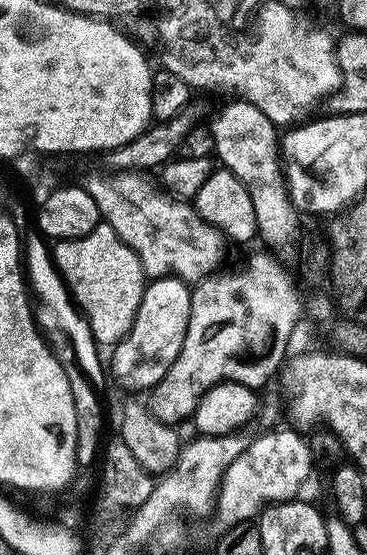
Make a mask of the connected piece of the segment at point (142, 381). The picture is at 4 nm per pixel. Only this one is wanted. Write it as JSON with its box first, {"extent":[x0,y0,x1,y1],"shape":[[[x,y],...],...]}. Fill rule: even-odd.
{"extent":[112,277,191,392],"shape":[[[175,277],[155,278],[146,285],[143,300],[139,304],[139,312],[127,332],[123,341],[112,347],[113,374],[121,386],[126,386],[126,391],[141,392],[137,390],[152,391],[154,386],[163,380],[167,368],[175,364],[175,356],[179,356],[179,348],[183,348],[183,336],[187,336],[187,324],[191,316],[191,286]]]}

